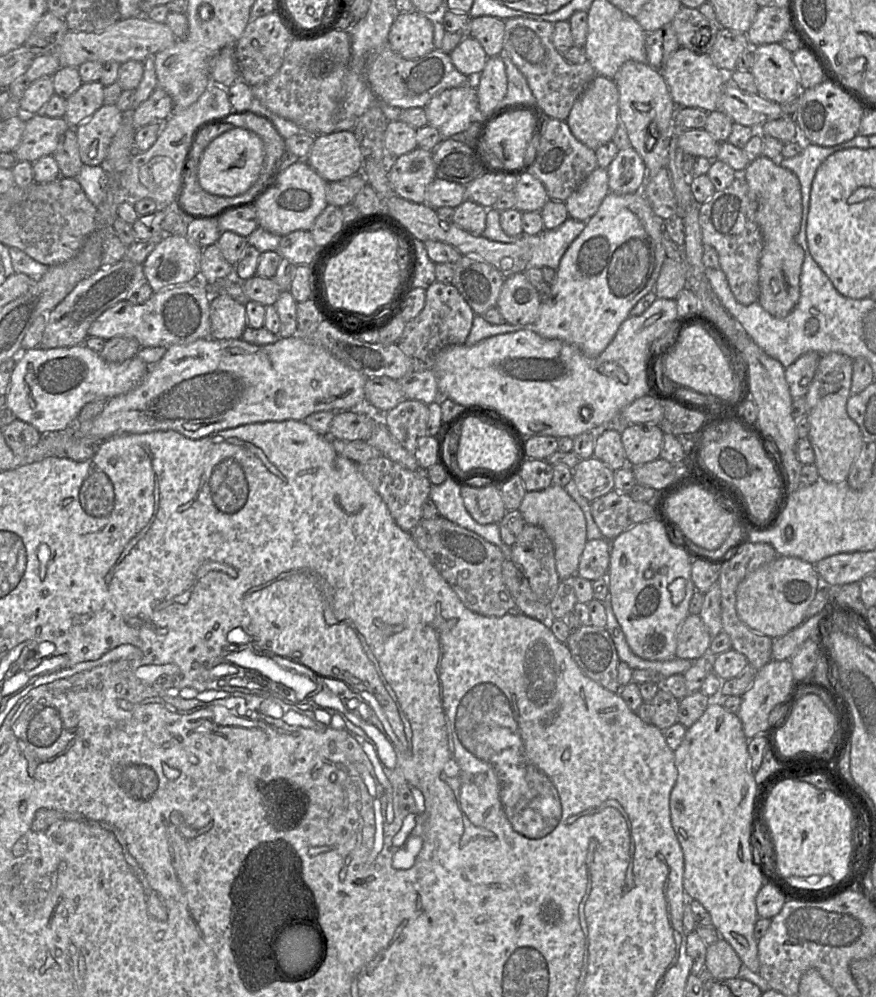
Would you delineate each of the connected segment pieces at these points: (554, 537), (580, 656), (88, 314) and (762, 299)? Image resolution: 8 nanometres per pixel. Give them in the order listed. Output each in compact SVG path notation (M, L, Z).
M552 484L538 491L526 491L518 508L526 524L541 527L554 544L556 570L560 582L577 574L587 540L586 519L577 502L564 487Z
M581 626L569 635L566 645L585 676L607 690L619 693L620 660L615 644L605 628Z
M123 258L117 263L100 267L91 276L81 280L48 315L47 325L39 347L59 348L84 344L90 325L107 309L129 296L146 281L143 264Z
M761 155L745 169L745 180L757 200L756 220L763 237L759 260L758 303L775 318L785 318L800 296L800 275L804 251L796 242L802 217L801 185L798 177Z

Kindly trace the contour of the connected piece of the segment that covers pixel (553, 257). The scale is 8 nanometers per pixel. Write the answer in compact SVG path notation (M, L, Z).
M568 217L559 227L543 230L536 235L526 236L526 241L532 249L529 267L550 267L555 270L568 247L584 230L586 222Z

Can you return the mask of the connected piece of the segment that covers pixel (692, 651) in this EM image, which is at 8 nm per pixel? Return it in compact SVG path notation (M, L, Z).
M689 614L680 625L675 657L696 660L705 654L712 637L698 615Z

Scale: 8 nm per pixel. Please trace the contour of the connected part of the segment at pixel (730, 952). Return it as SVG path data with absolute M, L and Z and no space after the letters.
M724 939L707 946L705 967L716 981L738 977L741 965L741 959Z

